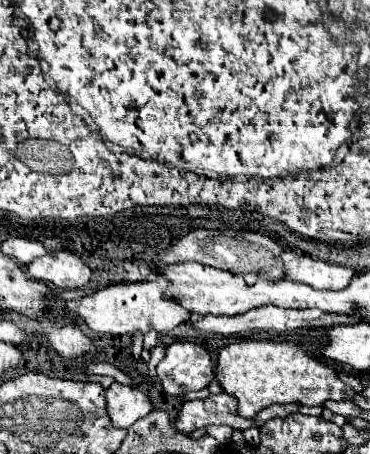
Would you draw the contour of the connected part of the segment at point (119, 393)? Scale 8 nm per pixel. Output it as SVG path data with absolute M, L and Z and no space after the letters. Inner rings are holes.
M113 382L105 390L105 400L107 414L115 428L129 428L135 420L147 416L147 412L153 410L147 394L119 382Z

